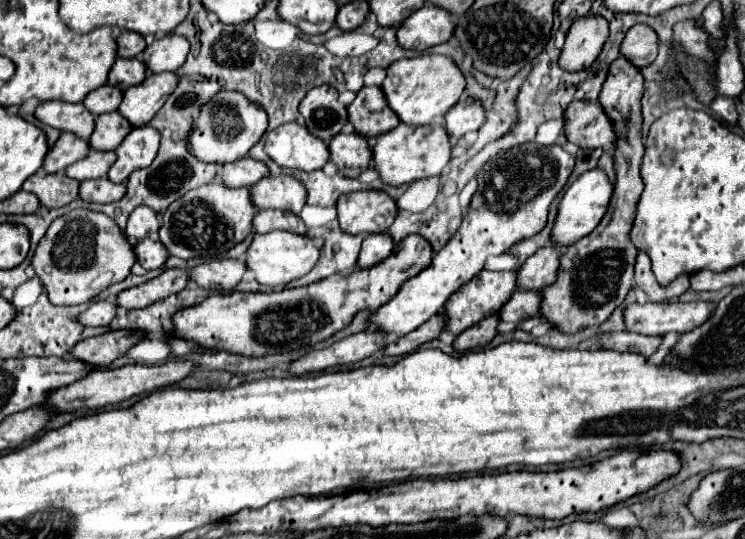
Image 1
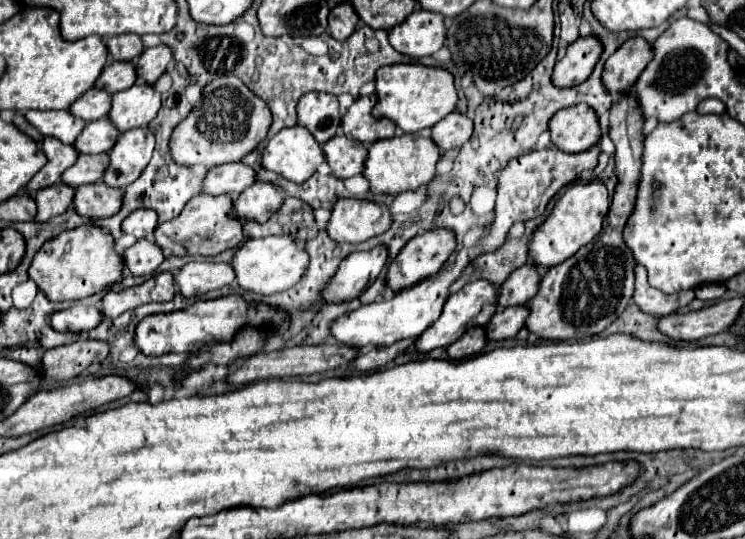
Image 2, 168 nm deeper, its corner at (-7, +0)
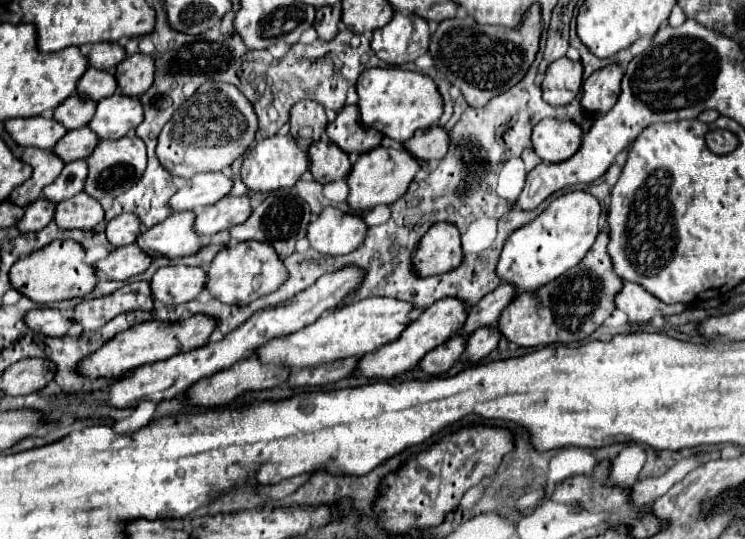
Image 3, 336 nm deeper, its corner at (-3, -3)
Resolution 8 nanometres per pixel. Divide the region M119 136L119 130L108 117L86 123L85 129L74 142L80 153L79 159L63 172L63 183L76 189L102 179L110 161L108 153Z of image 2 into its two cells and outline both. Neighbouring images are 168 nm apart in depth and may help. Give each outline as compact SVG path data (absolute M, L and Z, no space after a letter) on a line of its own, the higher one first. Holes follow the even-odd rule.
M106 117L86 123L85 129L77 136L74 145L80 154L110 153L119 136L120 133L115 124Z
M108 153L99 155L80 154L75 164L63 172L61 180L74 189L83 187L85 184L93 184L93 182L102 179L109 161Z

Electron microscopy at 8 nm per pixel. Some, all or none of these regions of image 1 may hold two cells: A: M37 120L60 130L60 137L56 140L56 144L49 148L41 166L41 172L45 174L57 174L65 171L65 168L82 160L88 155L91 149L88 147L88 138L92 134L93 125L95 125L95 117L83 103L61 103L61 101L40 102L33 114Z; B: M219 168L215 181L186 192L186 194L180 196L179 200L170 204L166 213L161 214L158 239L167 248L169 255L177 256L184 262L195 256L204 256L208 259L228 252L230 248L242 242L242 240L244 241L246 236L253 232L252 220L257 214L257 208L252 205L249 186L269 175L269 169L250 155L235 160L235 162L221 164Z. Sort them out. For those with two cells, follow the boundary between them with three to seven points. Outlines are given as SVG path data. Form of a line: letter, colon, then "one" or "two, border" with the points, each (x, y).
A: two, border (60, 133), (68, 131), (86, 141)
B: two, border (215, 181), (227, 187), (248, 187)

